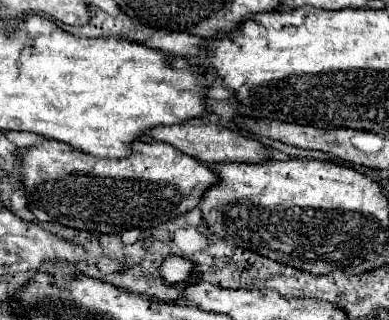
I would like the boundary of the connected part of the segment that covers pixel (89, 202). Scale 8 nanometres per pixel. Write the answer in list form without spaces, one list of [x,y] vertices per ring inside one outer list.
[[[43,141],[41,145],[31,145],[27,149],[21,149],[17,153],[17,157],[21,161],[21,183],[23,183],[25,195],[29,197],[27,209],[35,215],[37,221],[53,221],[53,223],[59,223],[59,225],[65,225],[65,227],[85,229],[85,231],[99,231],[99,233],[121,233],[125,229],[145,229],[145,227],[151,227],[151,225],[175,219],[175,215],[183,215],[183,213],[191,211],[193,207],[197,207],[197,203],[203,197],[203,193],[211,185],[217,183],[215,173],[207,165],[201,165],[197,159],[193,159],[189,155],[183,155],[175,147],[171,147],[167,143],[159,143],[159,141],[133,141],[131,143],[131,155],[123,157],[123,159],[97,159],[93,155],[85,155],[81,151],[73,151],[69,145],[63,145],[63,143],[57,143],[57,141]]]

